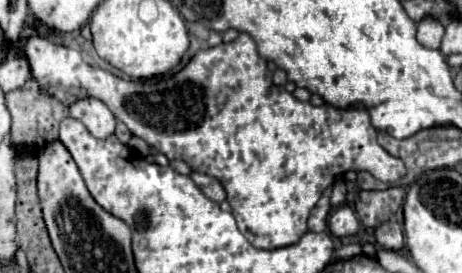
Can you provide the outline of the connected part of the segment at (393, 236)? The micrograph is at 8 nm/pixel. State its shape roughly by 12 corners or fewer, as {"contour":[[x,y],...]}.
{"contour":[[396,221],[376,229],[376,243],[400,251],[404,233]]}

